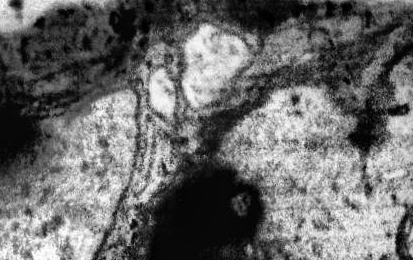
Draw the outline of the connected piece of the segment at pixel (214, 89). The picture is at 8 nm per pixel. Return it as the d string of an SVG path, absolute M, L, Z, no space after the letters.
M201 19L193 33L185 35L177 41L179 55L181 55L181 75L179 75L179 89L191 109L201 109L205 105L213 105L225 91L233 89L233 79L251 63L253 53L245 39L233 31L221 29L213 21Z

